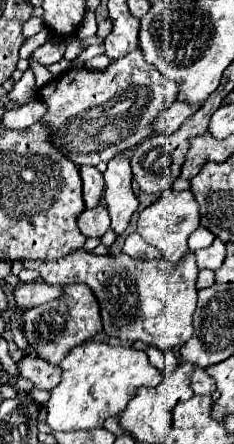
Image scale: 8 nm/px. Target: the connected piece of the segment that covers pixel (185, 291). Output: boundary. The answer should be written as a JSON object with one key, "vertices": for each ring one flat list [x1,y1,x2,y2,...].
{"vertices":[[78,249,76,253,70,253,68,257,62,257,60,261,22,261,26,269,34,269,42,275,46,283,84,283,92,289,92,293,98,299,104,335,110,339,120,339,124,343,136,343,144,341,158,349,170,349,180,347,192,337,192,313,196,309,196,259,194,253,186,253,178,263,168,263,166,259,134,259,126,253,120,255,92,255,84,249]]}

